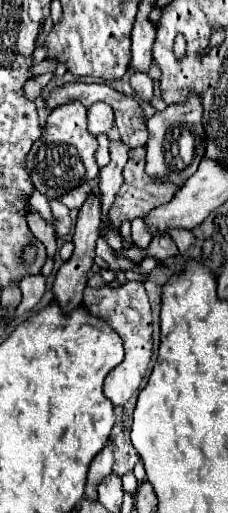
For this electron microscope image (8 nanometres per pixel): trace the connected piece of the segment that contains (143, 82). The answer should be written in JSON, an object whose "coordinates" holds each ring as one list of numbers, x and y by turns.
{"coordinates":[[134,72,130,76,130,86,136,90,137,96,145,102,152,100,154,96,154,84,152,84,152,78,146,72]]}

